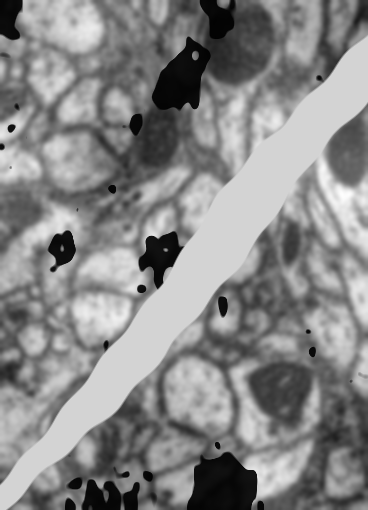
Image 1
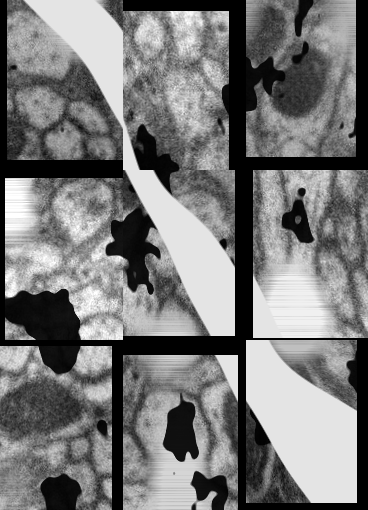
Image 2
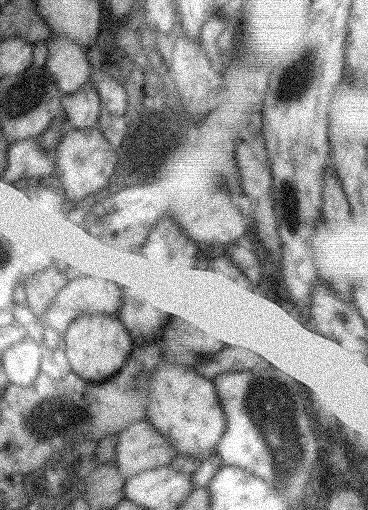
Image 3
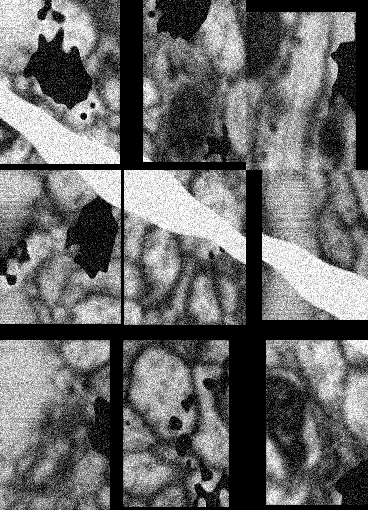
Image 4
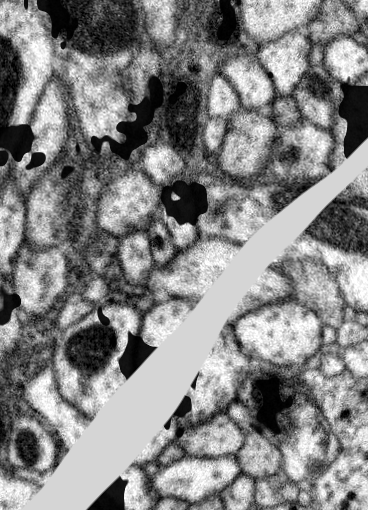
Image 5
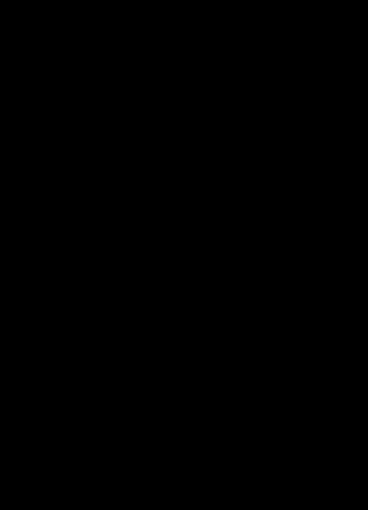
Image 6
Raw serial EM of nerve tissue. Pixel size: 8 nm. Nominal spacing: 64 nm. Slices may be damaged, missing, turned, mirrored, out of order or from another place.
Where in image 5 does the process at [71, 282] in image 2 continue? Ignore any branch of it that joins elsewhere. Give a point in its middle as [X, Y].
[315, 288]

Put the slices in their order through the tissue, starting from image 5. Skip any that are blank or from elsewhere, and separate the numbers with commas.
5, 1, 4, 3, 2

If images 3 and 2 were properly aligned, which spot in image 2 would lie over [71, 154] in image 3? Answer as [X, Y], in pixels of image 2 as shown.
[69, 198]

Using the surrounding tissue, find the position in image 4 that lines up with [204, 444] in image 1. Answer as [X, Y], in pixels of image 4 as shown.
[159, 436]

